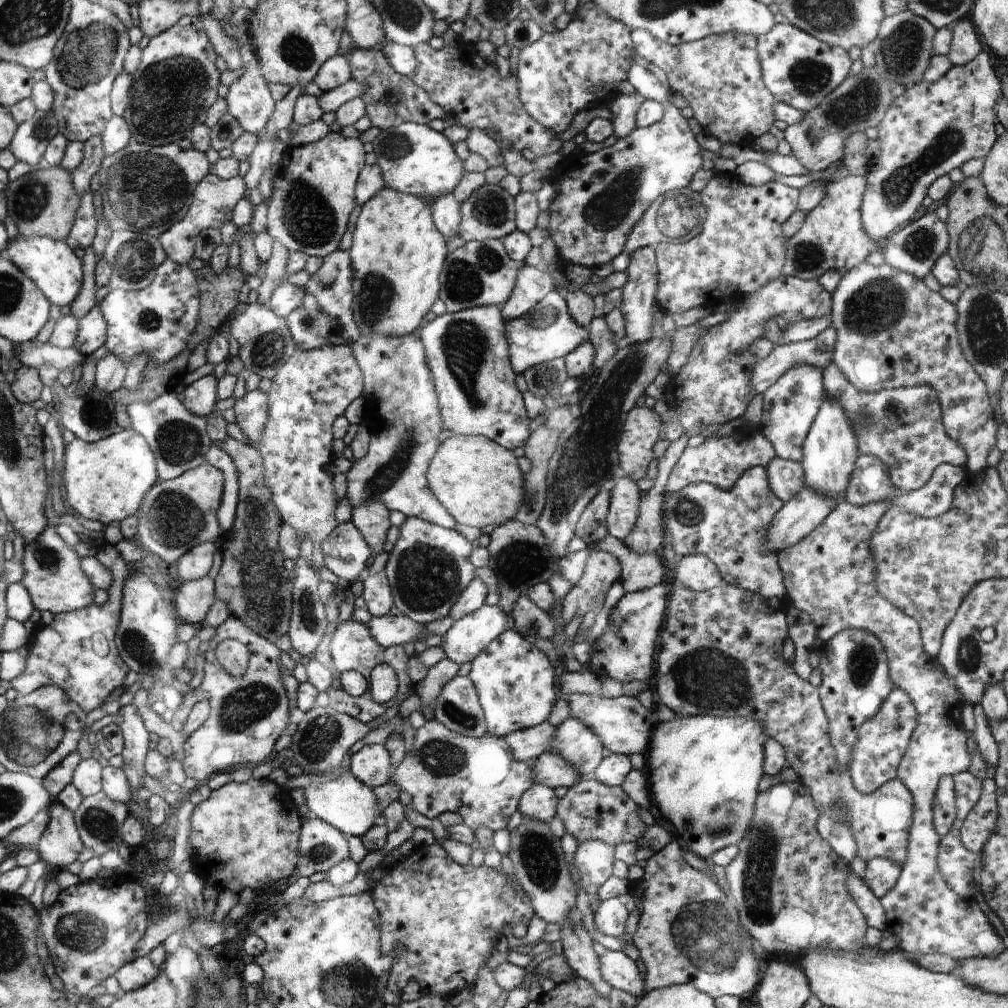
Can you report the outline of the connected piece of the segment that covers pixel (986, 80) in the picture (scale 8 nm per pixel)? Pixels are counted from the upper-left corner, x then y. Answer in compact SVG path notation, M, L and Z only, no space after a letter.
M983 49L965 65L952 65L936 82L924 80L893 99L877 126L880 154L867 162L868 188L861 206L866 234L877 240L890 236L920 208L926 190L939 176L960 169L971 158L984 158L997 141L994 105L1003 96L990 56Z

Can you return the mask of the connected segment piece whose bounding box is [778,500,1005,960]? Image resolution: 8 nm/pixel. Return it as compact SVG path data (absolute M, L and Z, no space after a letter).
M844 500L841 503L838 503L829 512L829 516L825 518L824 524L818 526L817 529L814 529L808 537L804 538L804 540L800 542L797 542L797 544L794 546L789 546L788 548L782 549L780 554L778 554L778 558L782 574L784 575L785 587L788 591L787 599L789 600L789 603L794 605L799 611L805 612L808 614L808 616L812 617L814 624L817 626L817 636L822 638L822 640L825 642L828 642L828 640L832 639L836 633L840 633L841 630L844 629L862 629L866 632L872 633L874 636L877 636L883 642L886 654L888 654L889 670L896 688L903 690L906 694L910 694L909 697L914 698L914 702L918 702L918 710L922 710L922 726L918 726L918 734L914 734L914 742L909 742L910 750L906 749L906 758L902 757L900 768L897 770L897 779L900 780L900 782L905 783L913 795L914 814L913 824L909 830L908 857L906 857L904 864L901 865L902 873L900 874L900 880L898 880L897 884L894 885L893 888L890 889L889 892L881 898L882 906L885 909L885 913L888 915L888 925L887 931L885 933L892 933L900 938L900 945L898 946L897 950L900 950L908 957L938 953L957 960L971 959L972 957L996 958L1005 949L1005 944L994 930L994 927L992 927L990 924L990 921L988 921L988 917L984 915L984 912L980 909L973 898L962 898L961 896L958 896L954 890L952 890L946 884L945 878L937 869L937 856L939 851L939 842L941 841L941 836L935 831L935 826L933 823L933 802L935 799L937 784L939 783L940 778L942 778L944 775L953 775L968 769L970 765L970 743L972 738L969 738L967 735L968 731L964 728L964 724L962 723L962 706L966 700L960 694L959 690L953 685L951 679L943 672L943 670L934 666L932 663L933 658L924 652L919 624L910 615L907 615L905 611L900 610L897 606L894 606L893 603L889 601L889 599L884 598L881 595L881 592L877 589L877 563L873 559L873 551L871 550L872 538L873 532L877 529L878 524L880 524L882 515L890 507L891 506L889 505L888 501L876 501L873 502L872 505L856 506Z

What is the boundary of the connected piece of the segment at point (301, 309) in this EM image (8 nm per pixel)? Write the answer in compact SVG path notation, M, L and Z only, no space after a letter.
M305 292L300 305L286 320L299 351L321 349L328 342L332 322L312 293Z

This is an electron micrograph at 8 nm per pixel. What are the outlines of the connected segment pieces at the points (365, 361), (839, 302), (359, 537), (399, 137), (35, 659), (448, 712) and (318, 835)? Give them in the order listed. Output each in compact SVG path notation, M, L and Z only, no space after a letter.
M364 334L352 342L353 354L360 364L364 375L364 394L367 403L385 425L392 425L392 432L382 436L378 430L372 429L369 438L369 447L364 458L353 463L346 473L348 500L351 504L358 505L362 502L378 501L384 503L390 511L402 512L407 517L426 519L430 524L435 524L447 529L455 529L458 523L453 515L442 506L429 489L428 470L434 453L437 452L438 434L442 430L439 400L436 394L433 376L427 365L425 345L421 338L414 334L391 337L390 335Z
M864 262L843 274L833 292L832 326L837 332L833 361L842 374L859 391L874 392L914 385L928 385L936 392L943 416L945 431L967 452L967 476L980 473L988 466L988 451L996 444L996 410L991 405L985 382L966 360L959 343L956 328L957 306L932 291L917 276L890 265L872 265Z
M352 521L338 525L326 542L322 540L321 546L324 566L348 582L361 579L374 556L364 535Z
M403 122L381 130L372 143L385 186L391 189L433 199L452 193L464 176L464 166L452 144L444 138L444 133L434 131L427 125Z
M112 543L100 546L95 557L113 576L112 584L105 590L107 601L74 612L56 613L50 626L40 627L37 636L30 640L30 655L25 658L24 670L11 680L19 695L32 693L44 685L56 685L88 713L100 707L128 674L128 664L116 648L116 628L120 626L124 584L130 570Z
M456 675L443 686L433 718L465 737L485 737L489 732L480 695L468 676Z
M316 816L302 823L298 876L328 873L334 865L348 859L348 840L342 831Z

